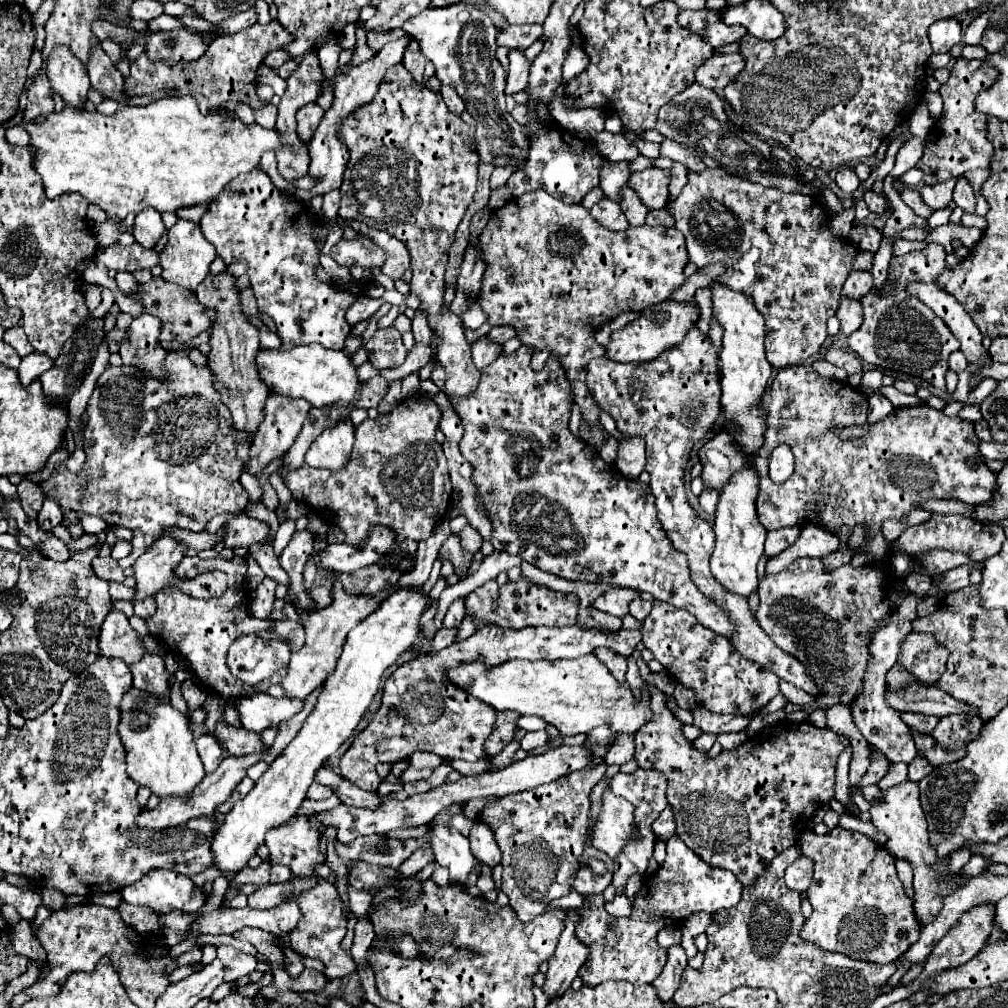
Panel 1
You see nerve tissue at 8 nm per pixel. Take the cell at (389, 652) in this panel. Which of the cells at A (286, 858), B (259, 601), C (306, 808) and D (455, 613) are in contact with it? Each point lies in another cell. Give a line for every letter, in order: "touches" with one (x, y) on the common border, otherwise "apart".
A: touches (275, 827)
B: apart
C: touches (299, 806)
D: apart

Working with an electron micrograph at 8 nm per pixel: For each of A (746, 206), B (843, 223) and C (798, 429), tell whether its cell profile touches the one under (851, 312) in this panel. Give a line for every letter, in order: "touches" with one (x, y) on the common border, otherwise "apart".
A: touches (838, 305)
B: apart
C: apart

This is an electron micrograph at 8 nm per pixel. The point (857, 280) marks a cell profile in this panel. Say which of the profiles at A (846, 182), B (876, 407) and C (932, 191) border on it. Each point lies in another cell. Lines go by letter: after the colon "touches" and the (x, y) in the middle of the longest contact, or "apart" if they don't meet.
A: apart
B: apart
C: apart

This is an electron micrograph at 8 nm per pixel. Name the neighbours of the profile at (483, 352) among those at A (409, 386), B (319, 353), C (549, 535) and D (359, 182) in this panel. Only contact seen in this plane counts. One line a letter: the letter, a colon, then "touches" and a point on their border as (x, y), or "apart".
A: apart
B: apart
C: touches (491, 362)
D: touches (473, 361)

